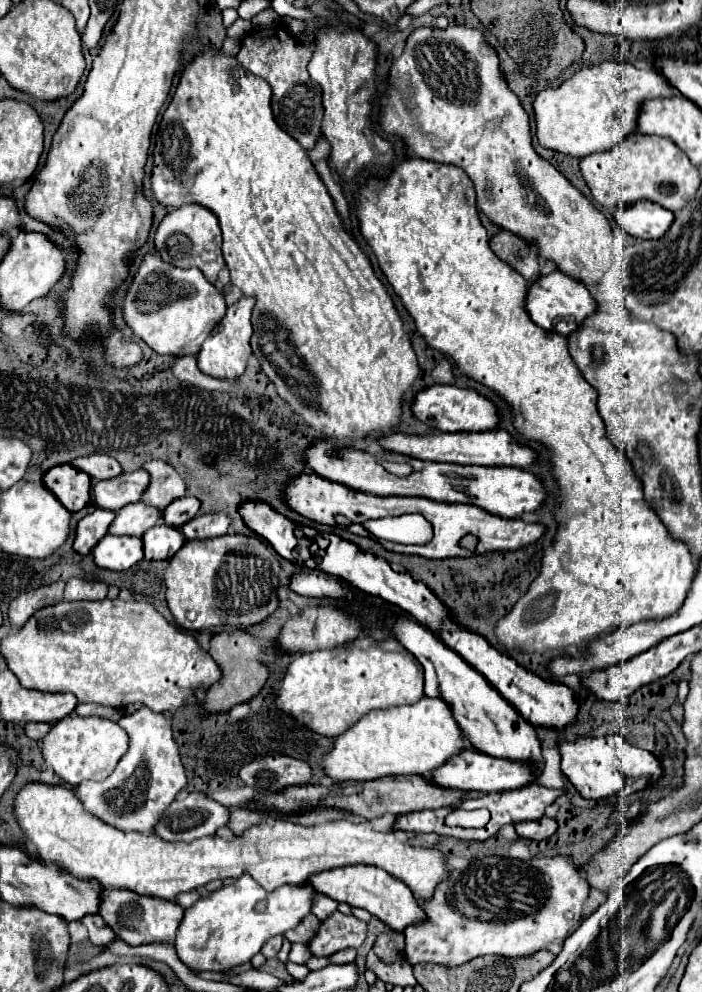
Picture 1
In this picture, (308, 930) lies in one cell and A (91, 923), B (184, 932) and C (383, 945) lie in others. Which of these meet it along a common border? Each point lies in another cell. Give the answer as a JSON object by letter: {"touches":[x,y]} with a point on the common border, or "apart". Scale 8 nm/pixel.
{"A":"apart","B":{"touches":[296,924]},"C":"apart"}

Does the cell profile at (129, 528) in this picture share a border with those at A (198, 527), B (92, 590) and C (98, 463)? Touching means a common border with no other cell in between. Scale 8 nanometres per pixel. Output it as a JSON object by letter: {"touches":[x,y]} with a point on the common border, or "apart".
{"A":"apart","B":"apart","C":"apart"}

